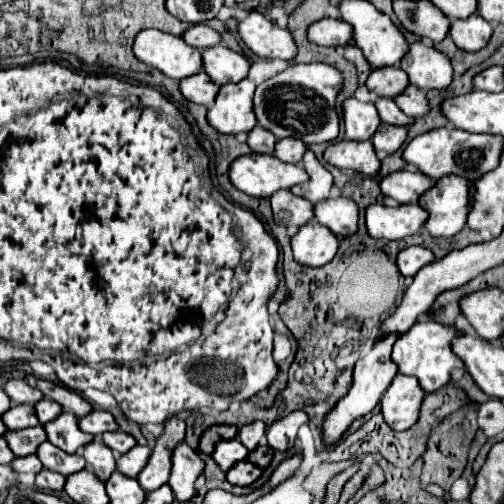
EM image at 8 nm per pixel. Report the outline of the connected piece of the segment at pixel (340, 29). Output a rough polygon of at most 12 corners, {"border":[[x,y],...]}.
{"border":[[324,18],[308,28],[318,46],[348,46],[352,26],[340,18]]}

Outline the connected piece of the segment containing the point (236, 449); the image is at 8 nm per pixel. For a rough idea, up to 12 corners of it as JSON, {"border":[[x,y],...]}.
{"border":[[224,440],[212,456],[228,472],[248,458],[240,440]]}

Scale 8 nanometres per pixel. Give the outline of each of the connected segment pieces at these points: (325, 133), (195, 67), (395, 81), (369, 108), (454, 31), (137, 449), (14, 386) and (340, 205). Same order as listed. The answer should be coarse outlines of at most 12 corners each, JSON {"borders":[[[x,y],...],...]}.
{"borders":[[[294,64],[254,94],[278,138],[332,142],[338,68]],[[142,30],[138,60],[174,80],[204,70],[182,36]],[[382,68],[366,86],[378,98],[396,98],[406,90],[406,72]],[[344,102],[348,140],[370,140],[380,126],[374,102]],[[482,16],[454,20],[454,44],[466,52],[486,48],[494,28]],[[134,446],[118,458],[118,472],[136,478],[146,466],[150,446]],[[8,380],[4,390],[14,404],[36,404],[44,398],[26,380]],[[350,198],[314,206],[316,220],[340,238],[358,232]]]}

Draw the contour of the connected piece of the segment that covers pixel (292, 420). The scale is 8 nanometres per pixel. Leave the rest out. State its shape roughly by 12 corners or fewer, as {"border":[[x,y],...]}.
{"border":[[304,412],[276,420],[266,430],[270,448],[290,450],[298,428],[308,424]]}

